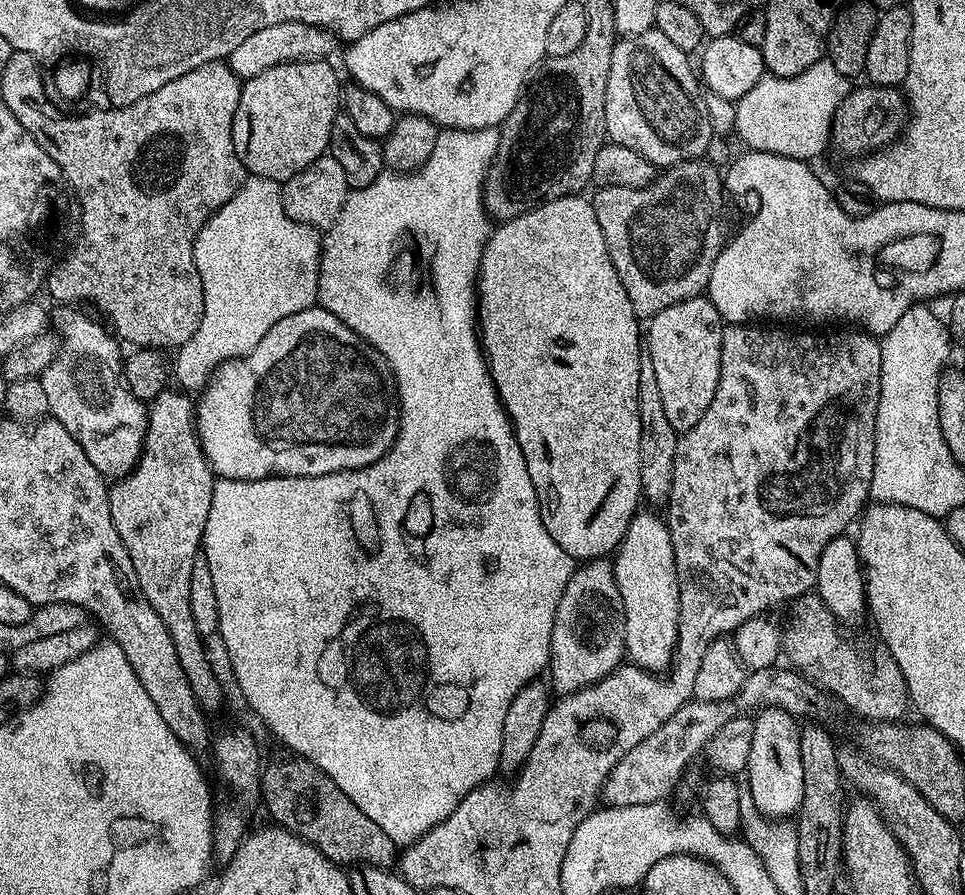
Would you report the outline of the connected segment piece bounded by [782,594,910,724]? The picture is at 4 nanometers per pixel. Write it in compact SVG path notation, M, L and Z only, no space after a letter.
M815 594L796 597L794 607L788 628L786 624L782 632L782 652L786 660L788 656L787 663L824 692L836 695L850 711L861 716L861 721L874 724L903 721L910 712L908 687L902 670L898 670L898 662L894 662L887 648L877 646L872 656L859 648L850 637L844 636L840 621Z

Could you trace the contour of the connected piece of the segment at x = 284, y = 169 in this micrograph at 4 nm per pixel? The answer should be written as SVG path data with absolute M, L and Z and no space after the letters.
M324 58L295 60L262 70L262 74L243 81L238 110L234 110L232 137L245 173L283 182L328 152L330 130L342 108L342 80L328 62Z

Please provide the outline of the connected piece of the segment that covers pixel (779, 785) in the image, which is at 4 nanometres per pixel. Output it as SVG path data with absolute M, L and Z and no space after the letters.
M761 707L755 713L754 743L750 746L750 758L746 769L746 791L754 798L757 809L769 819L782 816L795 817L804 798L802 790L802 754L798 754L800 728L797 717L779 707Z

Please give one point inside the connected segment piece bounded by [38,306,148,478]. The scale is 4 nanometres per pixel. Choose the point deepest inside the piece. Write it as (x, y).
(85, 392)

